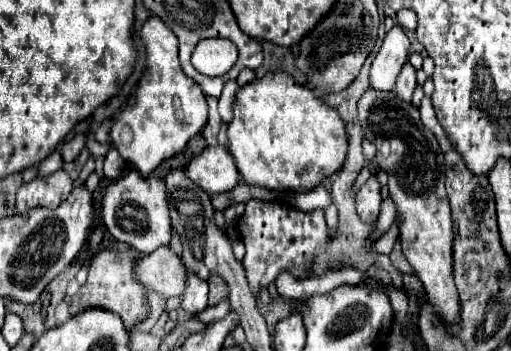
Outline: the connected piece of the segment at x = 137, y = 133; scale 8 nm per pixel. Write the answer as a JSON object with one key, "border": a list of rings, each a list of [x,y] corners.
{"border":[[[151,16],[141,28],[141,38],[147,46],[147,72],[135,94],[115,118],[111,140],[123,160],[135,164],[143,176],[149,176],[163,160],[179,154],[187,142],[205,128],[209,116],[207,100],[199,84],[181,72],[177,60],[177,36],[173,36],[161,18]]]}

